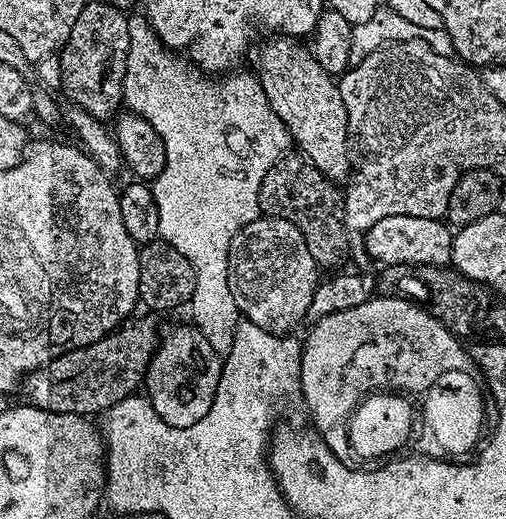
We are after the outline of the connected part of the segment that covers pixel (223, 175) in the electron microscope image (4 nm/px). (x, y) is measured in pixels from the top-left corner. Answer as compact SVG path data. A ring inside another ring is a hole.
M132 16L129 20L129 51L127 52L127 70L125 71L125 83L123 84L123 100L126 108L135 113L136 116L144 117L153 127L153 131L157 131L157 135L161 135L161 139L165 143L167 162L161 171L161 175L153 178L153 184L151 185L153 199L157 203L159 237L168 241L173 247L177 247L177 251L181 251L181 255L185 255L185 259L189 259L189 263L193 263L195 286L189 302L189 310L191 309L192 315L195 316L193 321L201 331L201 335L205 335L205 339L209 339L209 347L213 347L213 351L220 359L225 359L233 347L235 332L241 320L239 308L233 303L233 291L229 287L229 279L227 278L229 275L229 247L233 243L233 235L237 235L237 231L241 231L241 227L253 223L261 215L259 212L261 179L265 179L269 167L273 167L273 163L277 163L277 159L281 159L288 153L293 142L285 123L281 123L277 111L273 111L273 107L269 107L269 99L265 99L265 91L261 87L258 76L251 74L250 77L247 73L239 73L243 71L231 71L218 79L211 75L205 75L202 69L188 63L182 56L176 55L168 49L160 41L159 36L151 30L151 25L146 16L138 16Z

